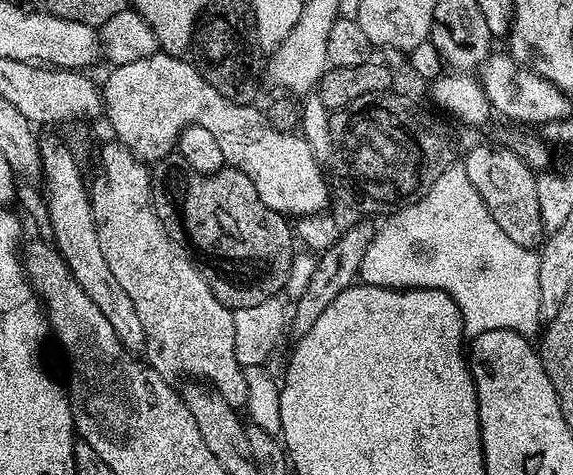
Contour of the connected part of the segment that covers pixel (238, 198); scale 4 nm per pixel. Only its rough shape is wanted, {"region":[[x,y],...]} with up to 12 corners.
{"region":[[170,153],[153,208],[222,305],[285,291],[286,216],[247,173]]}

